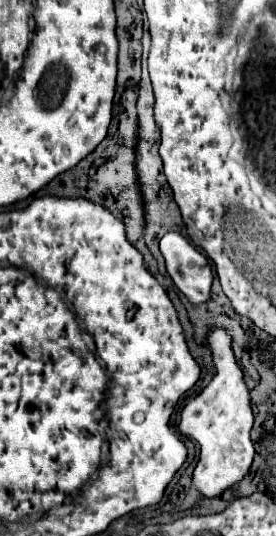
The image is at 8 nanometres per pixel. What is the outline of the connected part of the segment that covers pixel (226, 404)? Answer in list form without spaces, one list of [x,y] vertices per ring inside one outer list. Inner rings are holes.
[[[213,326],[205,334],[205,344],[211,348],[215,376],[201,390],[197,398],[191,398],[181,412],[179,432],[199,444],[199,462],[193,472],[193,484],[207,496],[219,496],[225,488],[237,484],[251,468],[255,455],[254,443],[250,437],[253,426],[251,396],[243,380],[243,372],[233,356],[231,334],[225,328]]]

